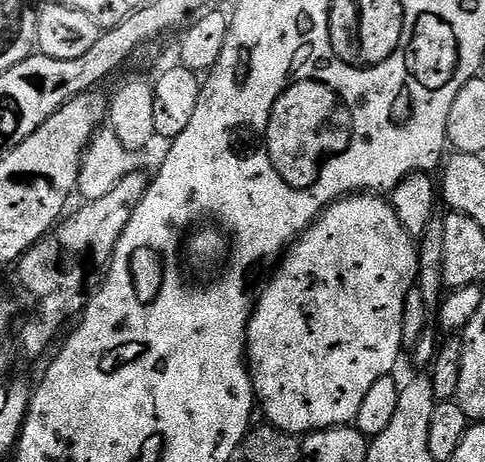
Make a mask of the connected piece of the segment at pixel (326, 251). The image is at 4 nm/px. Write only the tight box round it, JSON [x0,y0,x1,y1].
[248,193,420,437]

